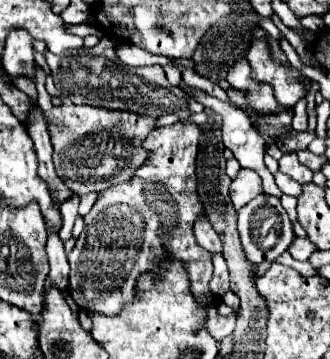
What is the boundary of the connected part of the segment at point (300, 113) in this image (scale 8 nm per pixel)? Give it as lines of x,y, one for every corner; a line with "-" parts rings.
306,96
299,100
293,107
294,116
292,119
292,129
298,132
304,132
308,126
308,116
306,112

